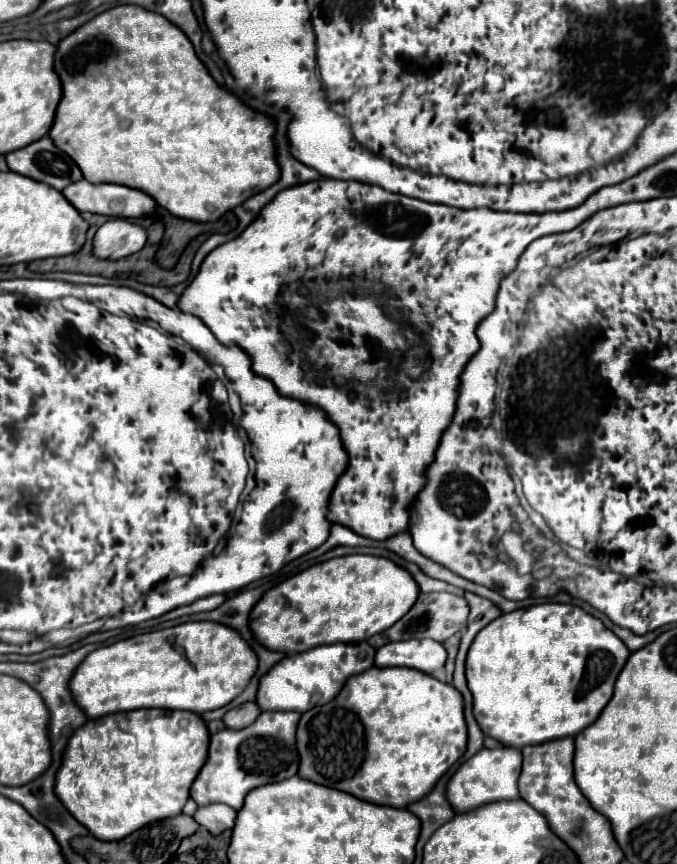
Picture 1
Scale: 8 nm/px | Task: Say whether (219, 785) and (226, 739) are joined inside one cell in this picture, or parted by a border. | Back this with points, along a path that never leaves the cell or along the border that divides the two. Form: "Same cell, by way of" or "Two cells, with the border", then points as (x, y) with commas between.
Same cell, by way of (222, 772)

